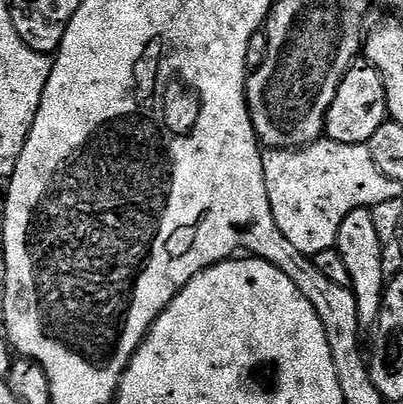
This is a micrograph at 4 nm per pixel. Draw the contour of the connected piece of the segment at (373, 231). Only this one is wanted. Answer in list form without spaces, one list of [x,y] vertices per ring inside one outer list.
[[[360,207],[355,209],[355,213],[347,213],[347,217],[343,221],[343,225],[339,225],[339,237],[337,238],[337,246],[335,250],[339,253],[339,257],[343,257],[343,262],[351,276],[351,285],[349,288],[353,290],[355,297],[355,306],[359,308],[359,321],[362,328],[369,329],[377,322],[380,315],[381,306],[384,303],[385,289],[387,286],[387,274],[385,275],[385,247],[381,244],[381,231],[377,228],[377,219],[372,210],[368,207]]]

